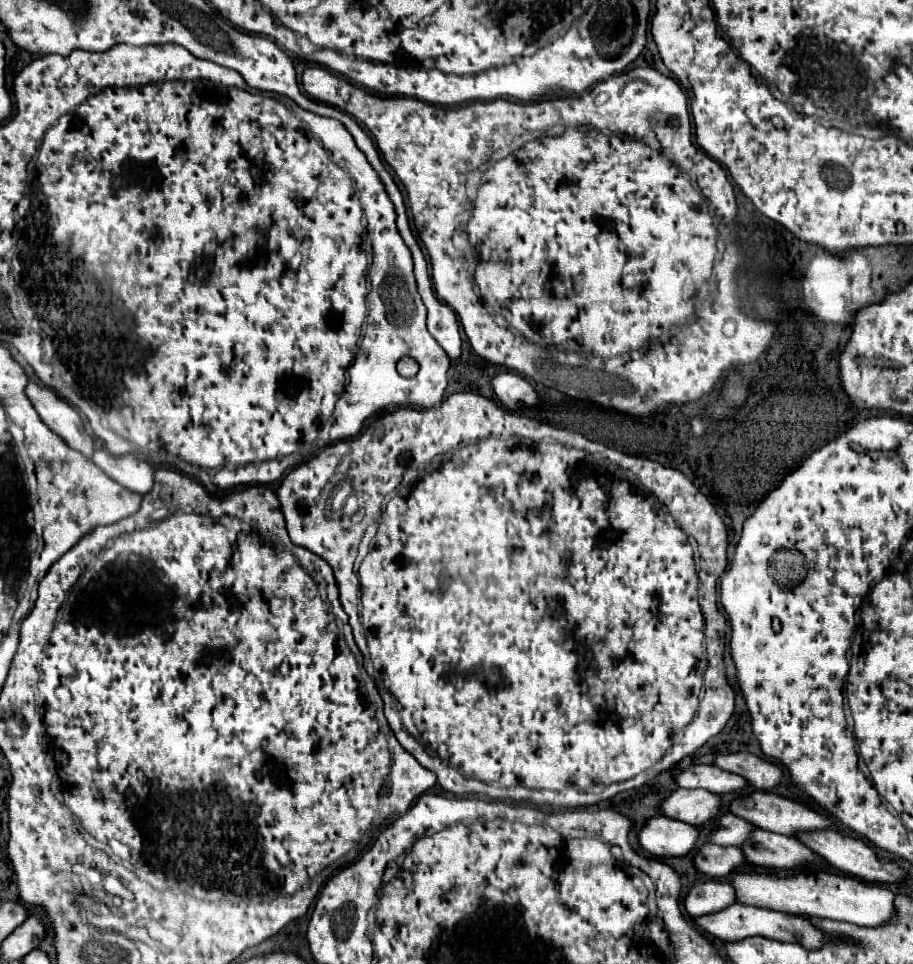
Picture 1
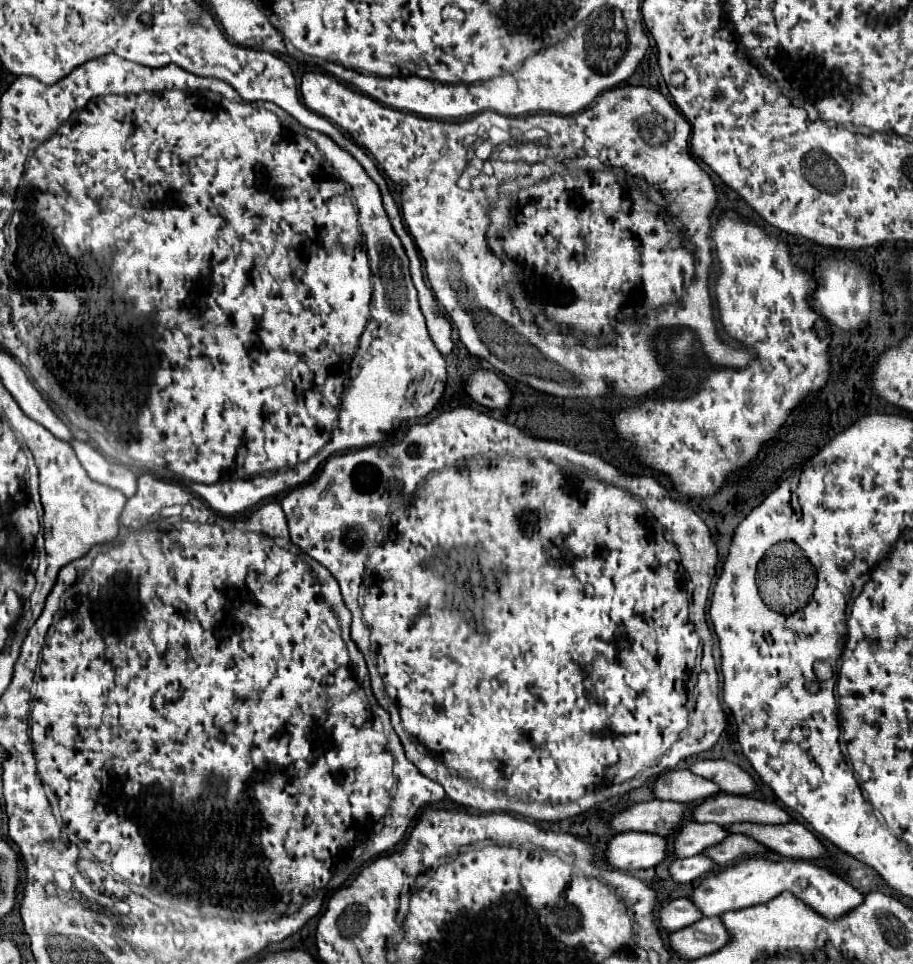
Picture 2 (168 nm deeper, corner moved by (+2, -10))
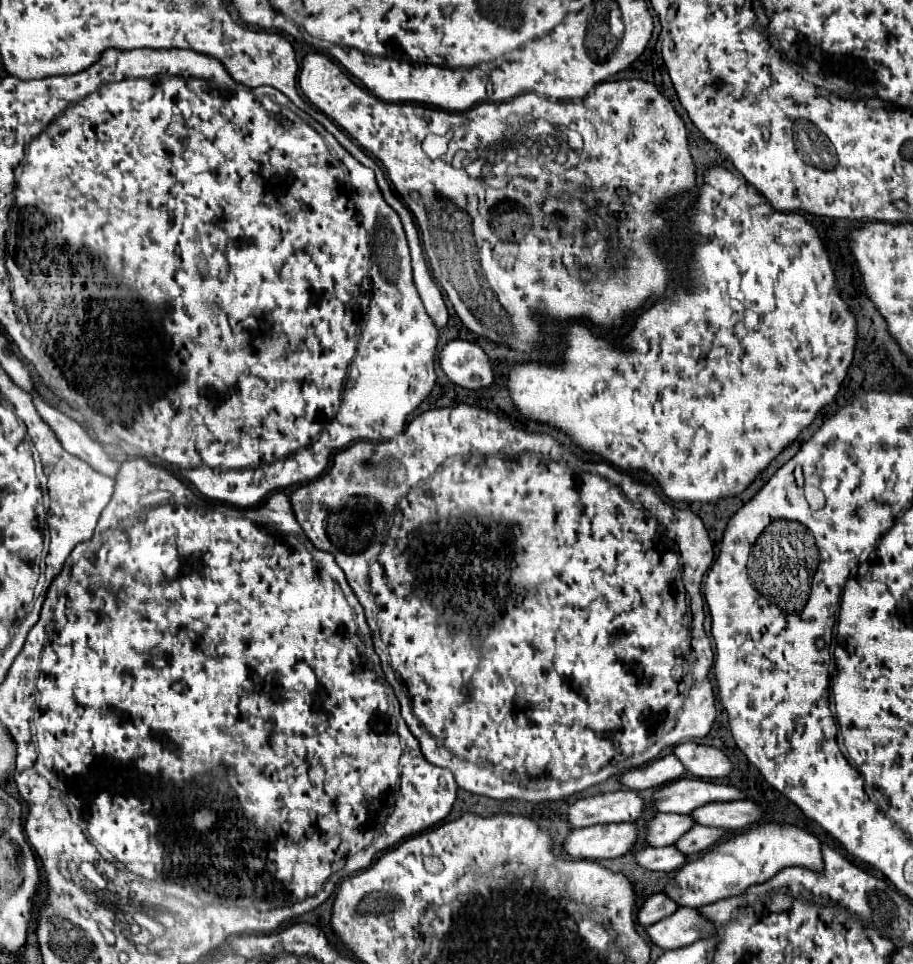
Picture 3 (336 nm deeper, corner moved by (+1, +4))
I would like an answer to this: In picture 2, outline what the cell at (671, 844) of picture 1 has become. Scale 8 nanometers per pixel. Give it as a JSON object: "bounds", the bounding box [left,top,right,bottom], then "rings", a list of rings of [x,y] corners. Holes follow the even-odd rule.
{"bounds":[602,831,666,871],"rings":[[[628,831],[614,835],[602,857],[612,869],[632,871],[656,867],[658,863],[662,863],[664,851],[666,851],[664,837]]]}

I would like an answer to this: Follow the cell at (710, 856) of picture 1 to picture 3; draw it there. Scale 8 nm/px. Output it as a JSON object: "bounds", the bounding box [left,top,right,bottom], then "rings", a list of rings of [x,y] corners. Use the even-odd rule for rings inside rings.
{"bounds":[635,847,687,873],"rings":[[[645,847],[639,853],[635,853],[635,859],[645,869],[671,873],[685,865],[687,855],[677,847]]]}

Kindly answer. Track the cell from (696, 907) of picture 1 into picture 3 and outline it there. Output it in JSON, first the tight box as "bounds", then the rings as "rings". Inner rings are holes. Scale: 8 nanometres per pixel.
{"bounds":[637,893,679,927],"rings":[[[655,893],[655,895],[651,895],[651,897],[645,901],[645,905],[641,907],[641,911],[639,911],[639,915],[637,915],[637,921],[639,921],[641,925],[649,927],[649,925],[653,925],[653,923],[657,923],[657,921],[669,917],[669,915],[675,913],[677,909],[679,909],[677,903],[675,903],[673,899],[669,899],[665,893]]]}

